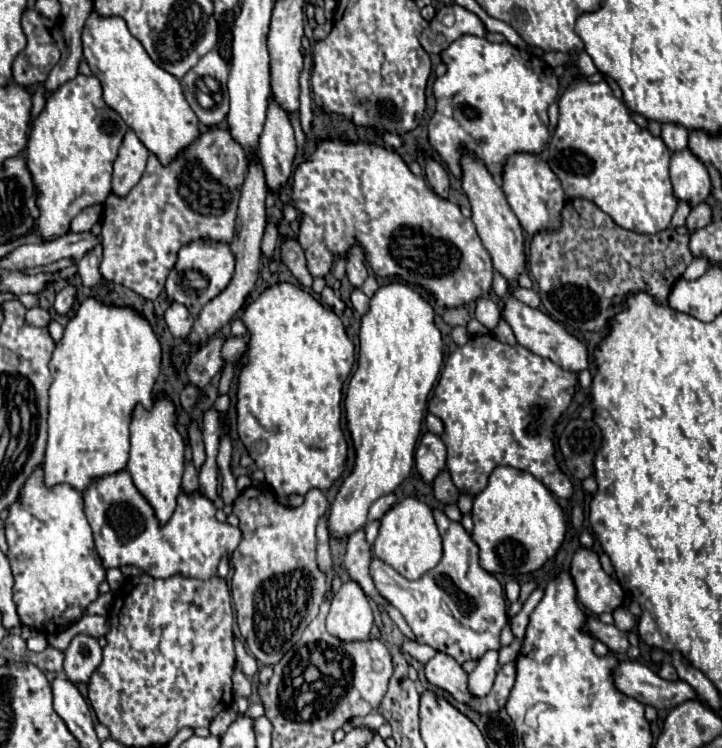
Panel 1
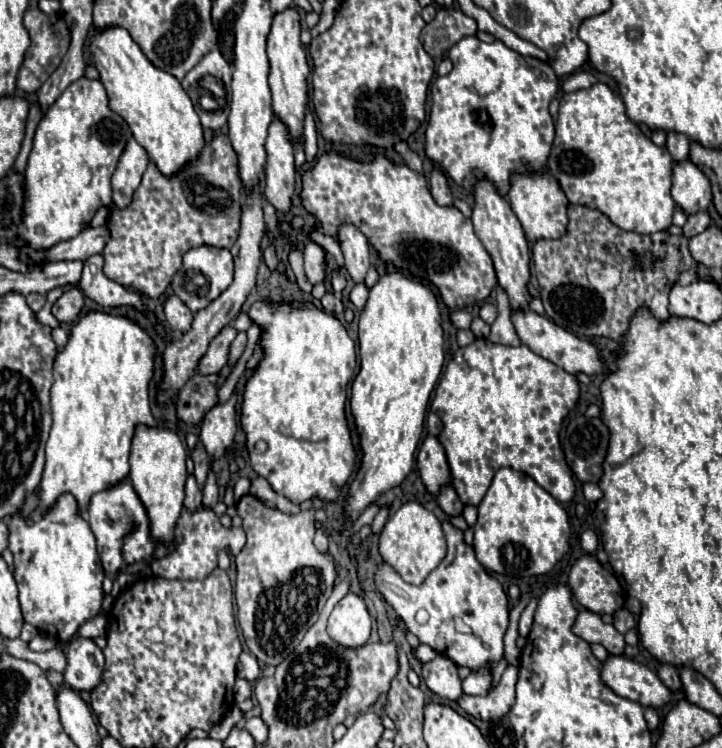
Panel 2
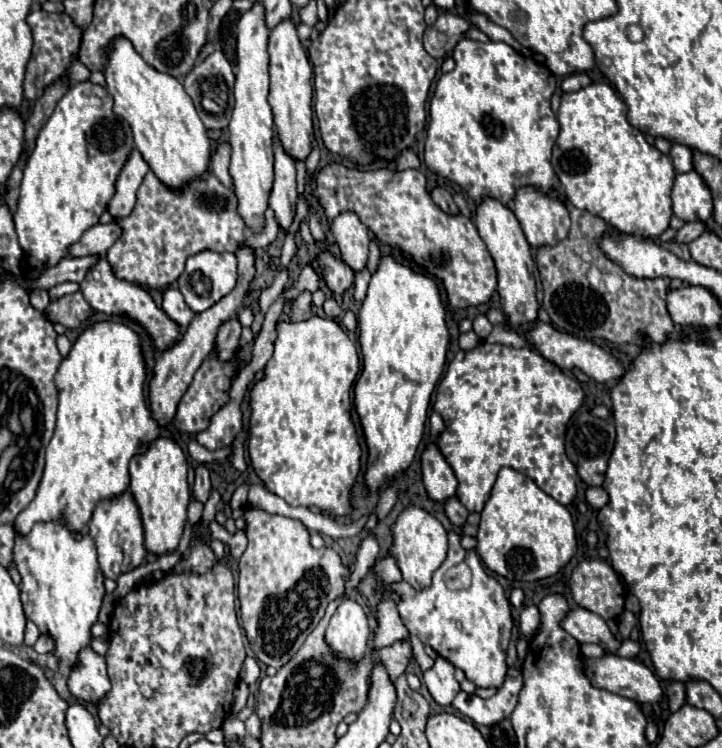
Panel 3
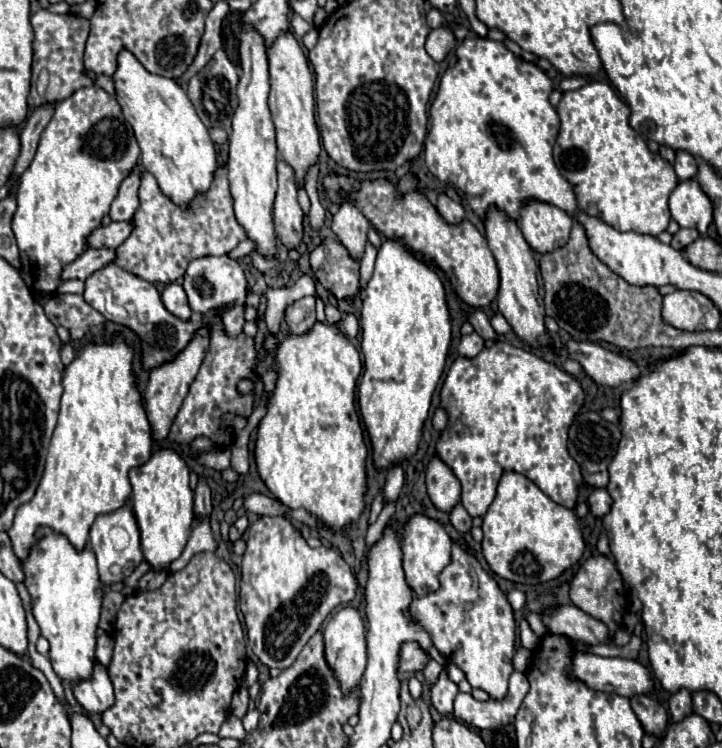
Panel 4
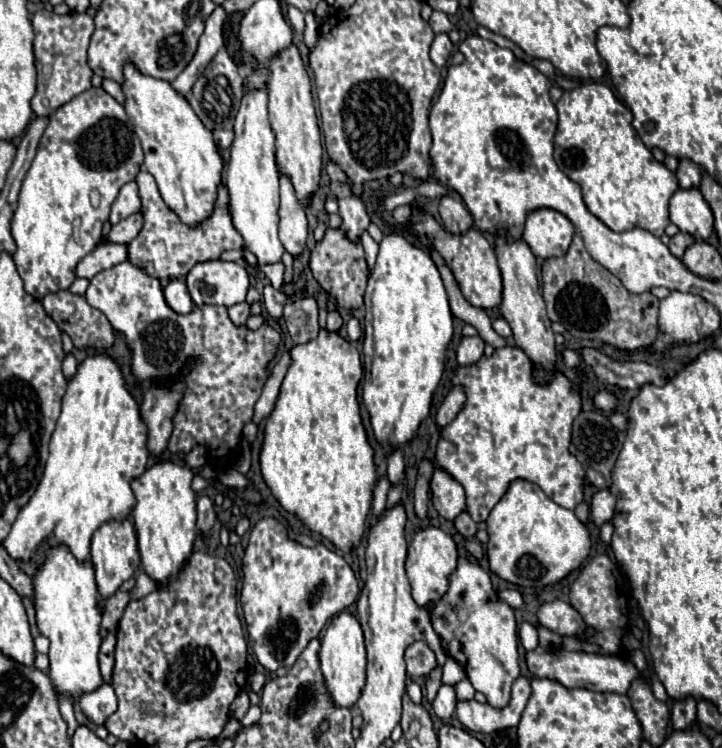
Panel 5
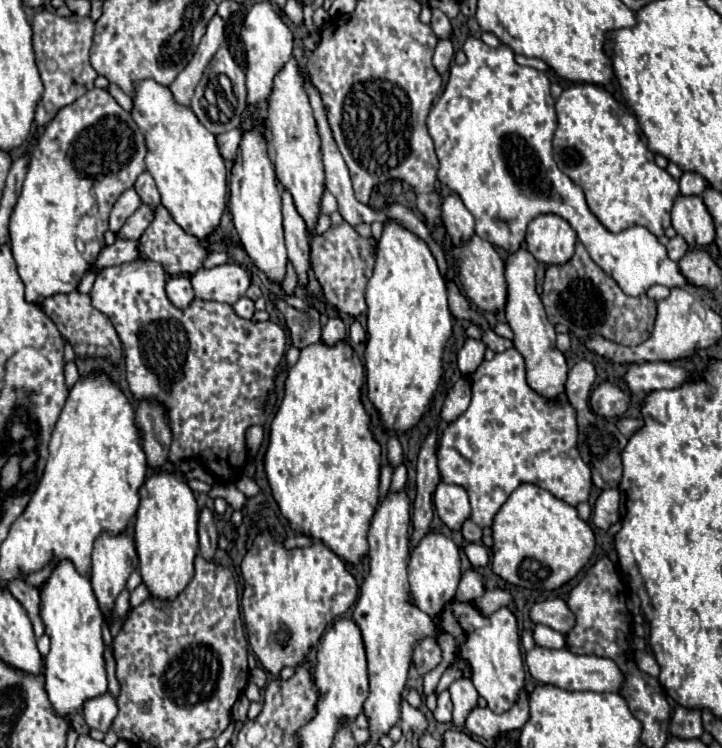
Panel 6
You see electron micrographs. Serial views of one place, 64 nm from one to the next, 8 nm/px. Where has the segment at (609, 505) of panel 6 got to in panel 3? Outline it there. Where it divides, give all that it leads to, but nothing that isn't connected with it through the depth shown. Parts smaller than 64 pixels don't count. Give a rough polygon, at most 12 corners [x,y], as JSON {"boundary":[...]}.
{"boundary":[[588,488],[586,500],[594,510],[608,504],[602,488]]}

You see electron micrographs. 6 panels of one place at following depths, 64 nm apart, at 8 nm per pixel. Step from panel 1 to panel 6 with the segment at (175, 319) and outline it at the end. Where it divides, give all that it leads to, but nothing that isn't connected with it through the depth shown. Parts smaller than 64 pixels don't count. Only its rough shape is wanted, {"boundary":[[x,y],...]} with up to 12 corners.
{"boundary":[[170,276],[166,294],[178,308],[194,300],[190,278]]}

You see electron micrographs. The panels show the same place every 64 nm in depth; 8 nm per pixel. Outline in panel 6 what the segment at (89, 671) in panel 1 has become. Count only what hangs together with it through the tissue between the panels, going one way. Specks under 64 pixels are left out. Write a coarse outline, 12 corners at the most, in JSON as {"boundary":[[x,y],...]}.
{"boundary":[[114,696],[84,704],[86,724],[108,732],[118,714]]}

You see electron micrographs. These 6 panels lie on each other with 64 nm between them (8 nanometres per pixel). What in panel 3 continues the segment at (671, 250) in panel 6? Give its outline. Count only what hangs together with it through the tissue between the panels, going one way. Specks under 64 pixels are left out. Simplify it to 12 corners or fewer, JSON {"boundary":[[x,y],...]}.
{"boundary":[[688,222],[676,232],[678,244],[688,244],[704,232],[700,222]]}

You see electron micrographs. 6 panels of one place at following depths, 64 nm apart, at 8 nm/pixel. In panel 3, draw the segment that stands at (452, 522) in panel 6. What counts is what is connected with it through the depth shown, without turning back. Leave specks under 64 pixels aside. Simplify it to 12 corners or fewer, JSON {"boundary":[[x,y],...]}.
{"boundary":[[436,444],[422,454],[428,496],[444,504],[456,496],[458,480]]}

